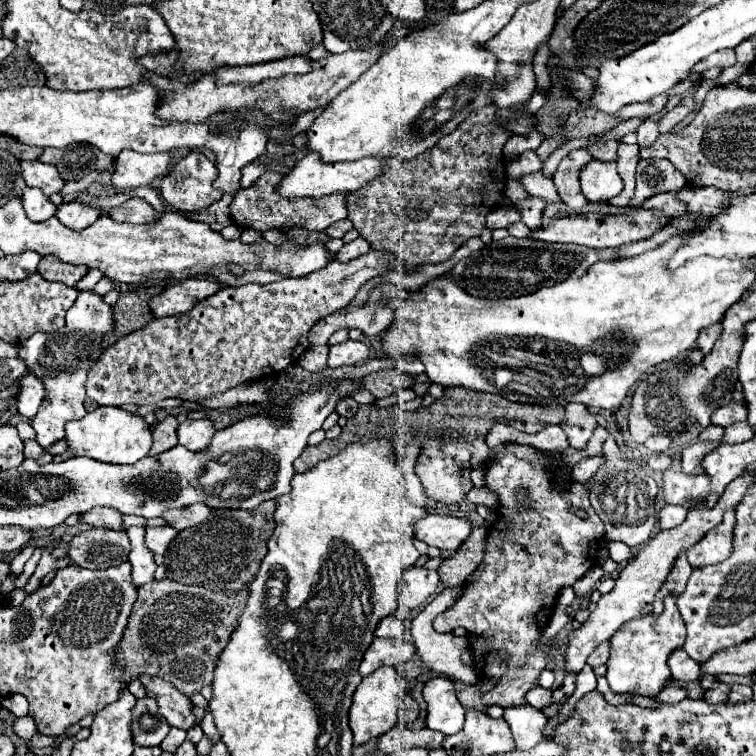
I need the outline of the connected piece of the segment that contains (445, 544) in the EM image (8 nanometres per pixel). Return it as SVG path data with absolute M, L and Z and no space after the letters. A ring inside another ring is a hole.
M429 514L427 518L417 522L415 536L429 546L457 550L471 534L473 526L465 518L445 516L445 514Z

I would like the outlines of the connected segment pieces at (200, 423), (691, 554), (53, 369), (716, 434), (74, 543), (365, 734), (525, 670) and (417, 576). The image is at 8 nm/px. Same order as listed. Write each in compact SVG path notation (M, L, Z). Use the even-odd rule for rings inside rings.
M201 418L201 420L185 420L183 424L179 424L177 428L177 436L179 436L179 444L193 450L193 452L201 452L205 450L213 436L215 436L217 428L209 418Z
M725 512L725 520L713 528L701 542L697 542L693 548L687 550L687 560L693 568L717 564L729 558L731 542L733 542L733 512Z
M81 292L75 304L67 312L67 322L61 330L37 332L23 346L19 346L19 358L27 364L29 372L37 376L45 388L45 400L41 402L39 412L31 420L31 426L37 432L37 442L43 448L49 448L65 434L65 422L77 420L87 414L85 410L85 380L93 364L103 354L103 336L115 330L113 324L113 306L103 300L101 294Z
M707 426L703 432L701 432L701 440L721 440L725 434L725 428L723 426Z
M91 528L71 540L69 558L81 568L109 568L127 560L129 538L125 532Z
M383 666L375 670L371 676L365 676L353 694L353 704L349 710L349 728L353 730L355 744L365 744L375 736L383 736L395 726L397 710L403 702L403 694L407 690L407 680L395 666Z
M507 450L501 460L485 468L485 488L499 498L497 522L487 532L483 562L469 574L459 600L433 622L441 634L457 626L465 628L479 678L497 682L487 692L481 690L481 682L461 688L457 698L465 710L487 712L489 706L527 704L525 694L539 686L537 678L547 668L553 648L551 640L543 640L543 632L555 610L559 590L573 586L597 562L597 546L605 528L589 504L587 484L569 478L559 486L561 468L559 456L547 458L545 464L529 464ZM571 506L585 510L587 520L569 512Z
M413 566L403 574L399 582L399 604L413 610L427 602L427 598L439 590L439 576L425 566Z

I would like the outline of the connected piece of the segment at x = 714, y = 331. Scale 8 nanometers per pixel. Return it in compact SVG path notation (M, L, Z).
M715 324L715 326L709 326L709 328L705 328L705 330L701 330L699 332L699 338L697 338L697 344L699 344L699 348L701 348L701 352L707 356L711 350L713 350L713 344L715 344L715 340L721 336L721 324Z

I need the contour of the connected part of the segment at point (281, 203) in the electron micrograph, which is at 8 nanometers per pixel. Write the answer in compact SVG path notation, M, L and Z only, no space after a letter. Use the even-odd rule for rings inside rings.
M265 172L251 188L237 192L231 202L231 218L239 228L253 228L265 232L269 228L285 228L285 226L303 226L307 230L325 230L337 220L347 218L347 196L349 192L337 192L323 198L283 198L277 188L285 174Z

